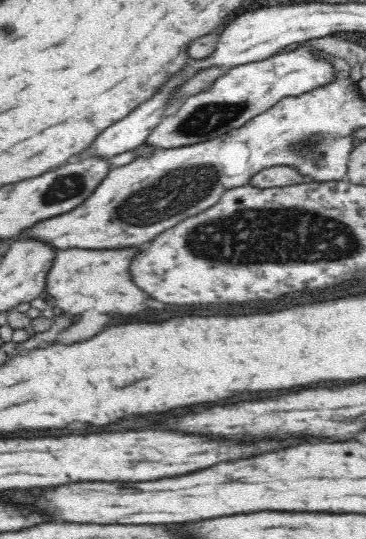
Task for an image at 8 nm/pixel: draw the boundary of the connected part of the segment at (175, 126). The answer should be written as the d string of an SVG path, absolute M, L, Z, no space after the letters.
M298 49L228 69L227 73L215 80L208 89L191 95L176 110L176 114L161 119L160 124L142 145L169 149L206 142L226 134L229 130L240 128L251 118L258 117L258 114L272 108L281 98L300 96L314 88L327 85L332 82L333 69L325 60L313 58L314 51Z

